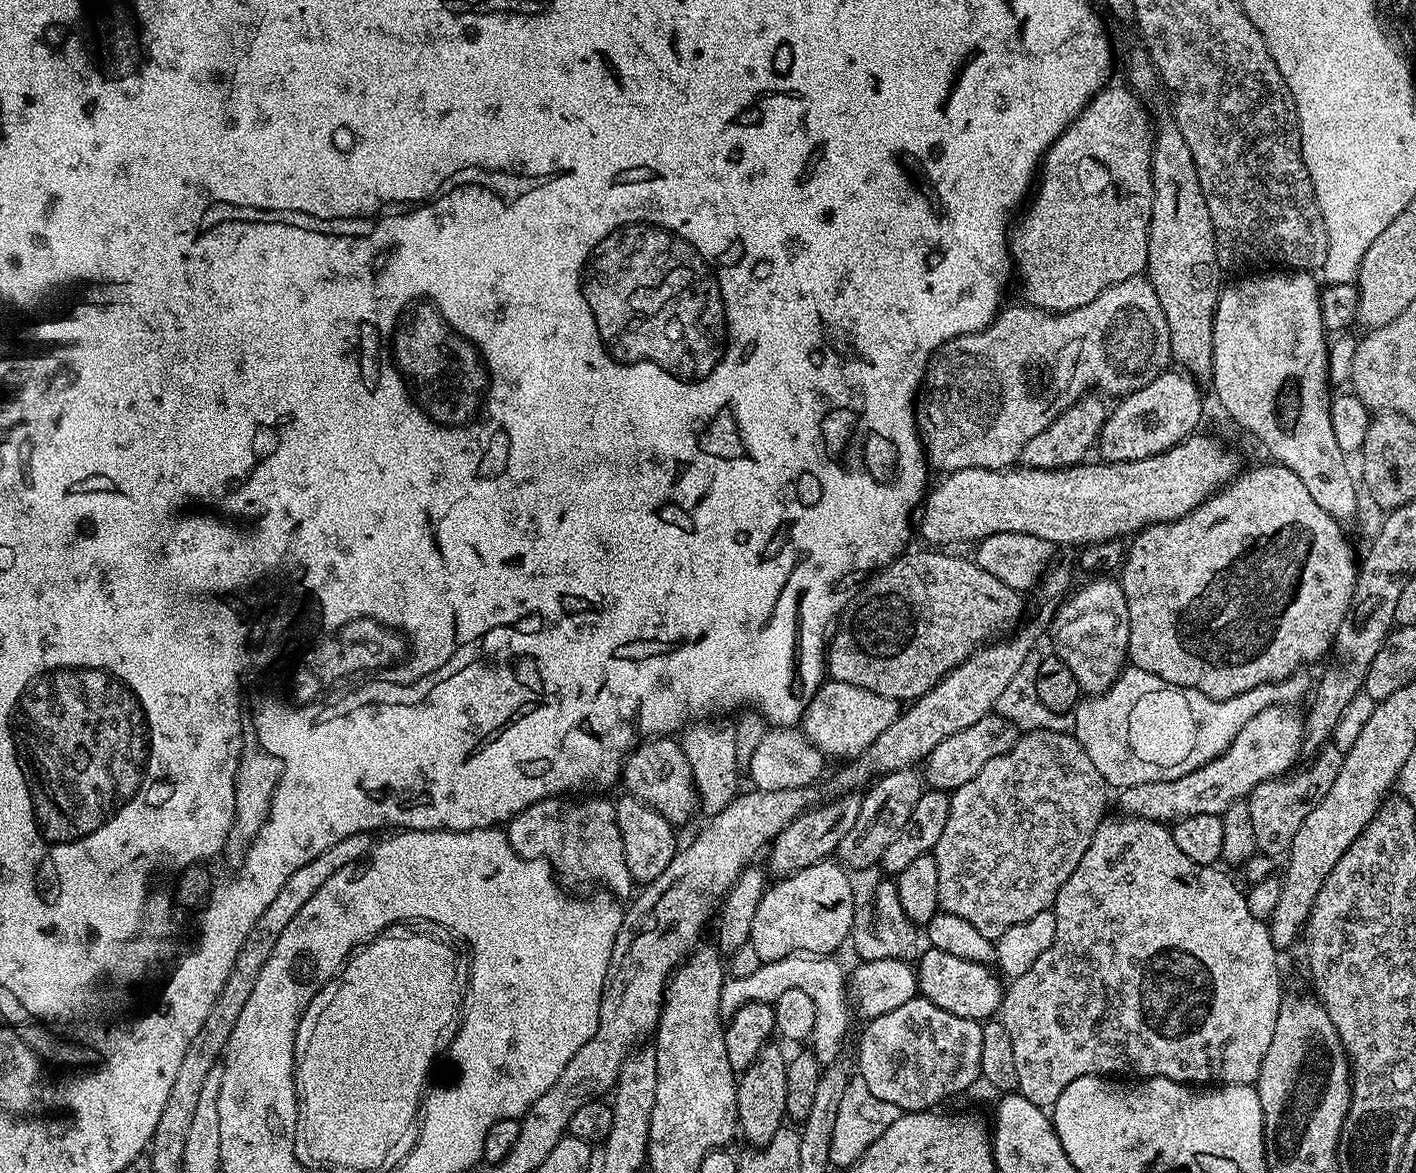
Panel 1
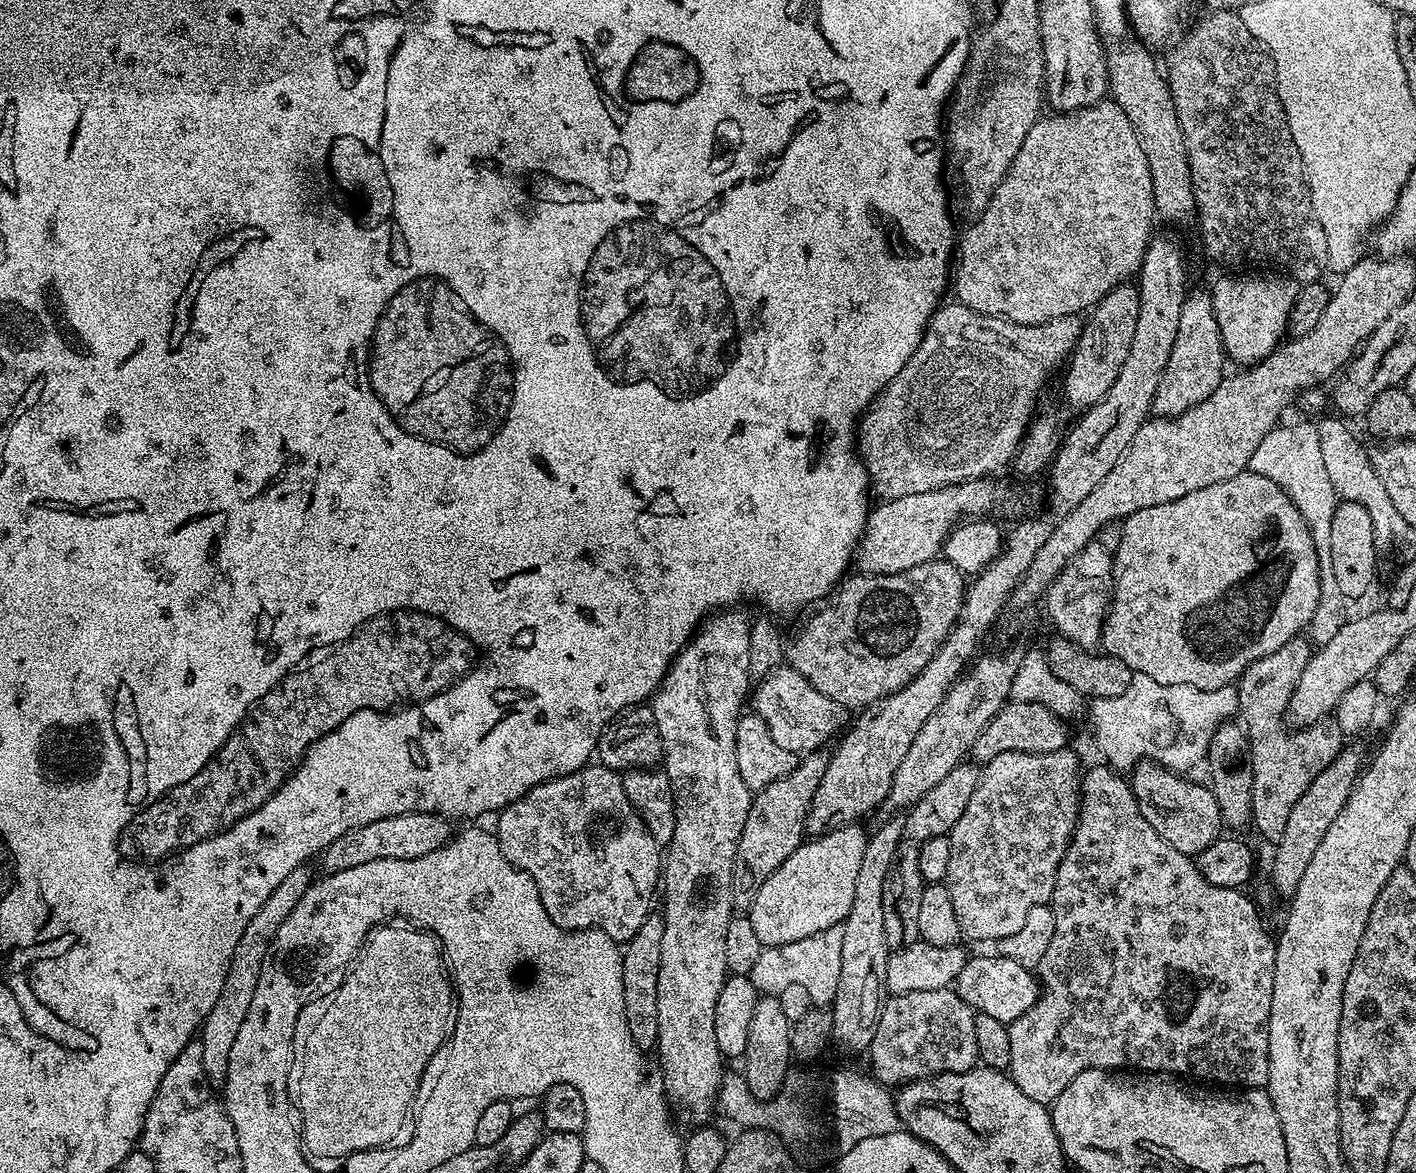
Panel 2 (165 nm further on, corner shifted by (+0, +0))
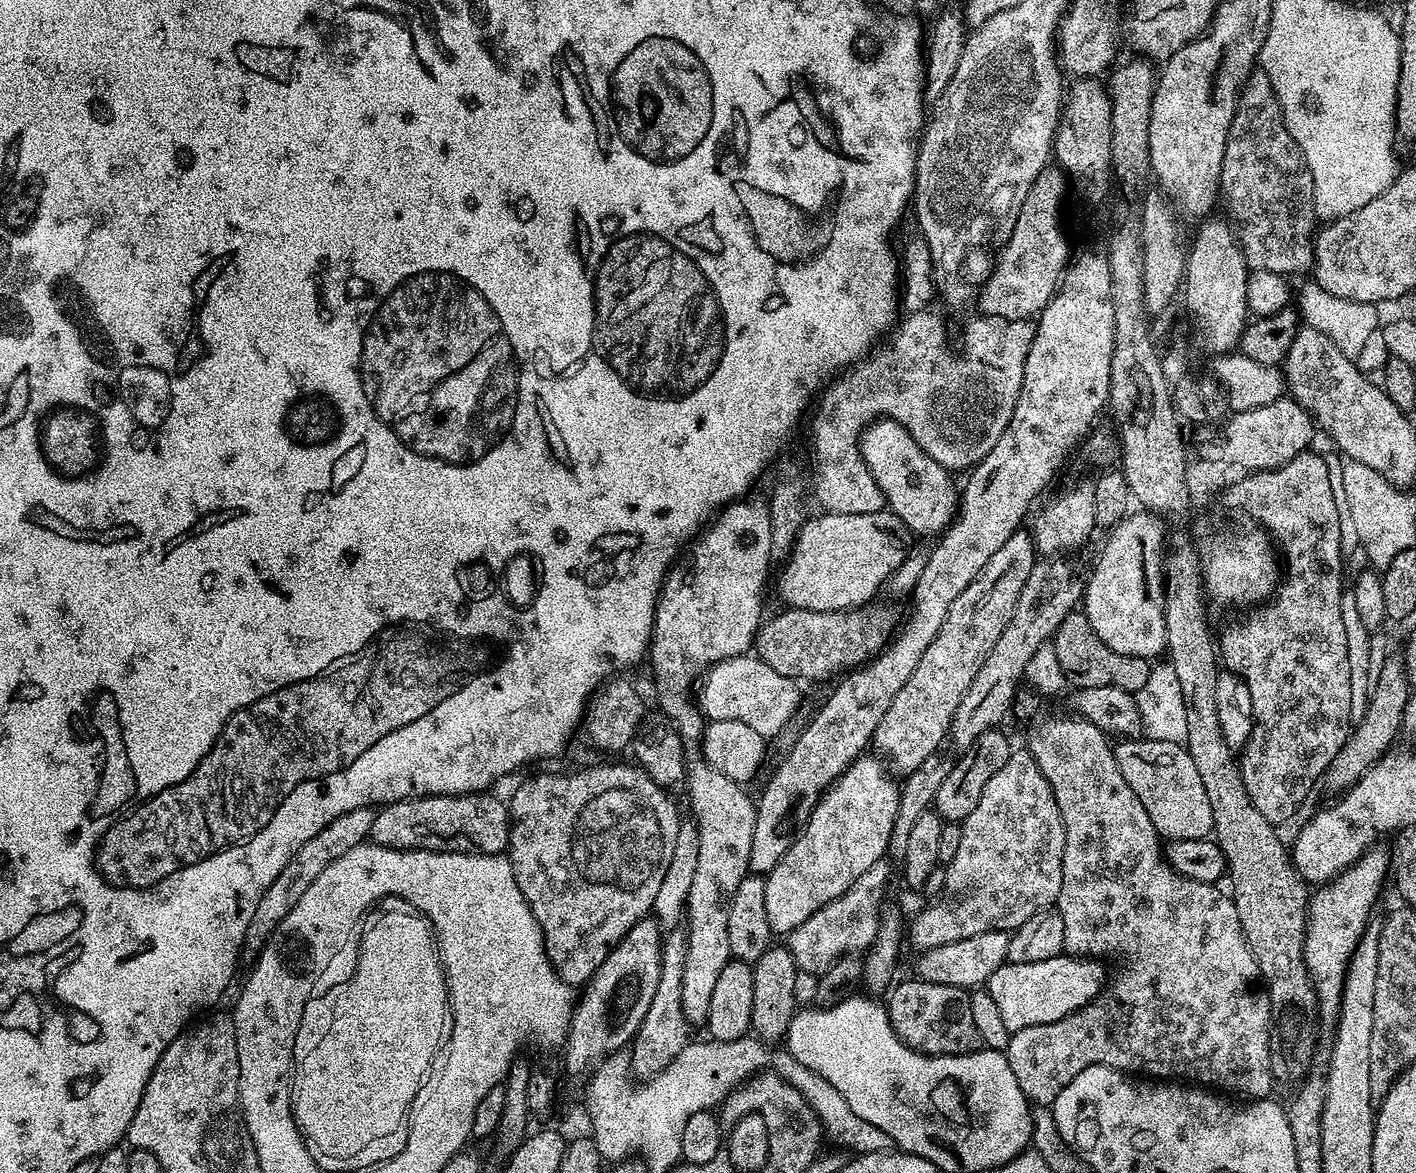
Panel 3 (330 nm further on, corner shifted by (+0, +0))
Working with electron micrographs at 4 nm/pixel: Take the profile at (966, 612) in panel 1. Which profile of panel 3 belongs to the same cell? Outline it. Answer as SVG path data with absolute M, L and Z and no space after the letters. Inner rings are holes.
M880 603L849 608L843 612L819 612L801 608L783 610L773 620L765 619L761 623L760 631L756 634L755 655L766 662L770 670L778 670L778 674L795 681L839 677L867 664L888 645L897 631L895 610Z

